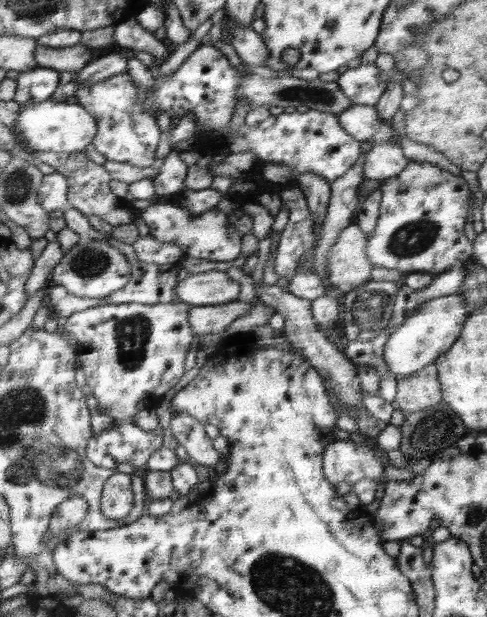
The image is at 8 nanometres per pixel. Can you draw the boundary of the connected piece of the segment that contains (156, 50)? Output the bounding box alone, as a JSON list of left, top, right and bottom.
[113,18,170,59]

